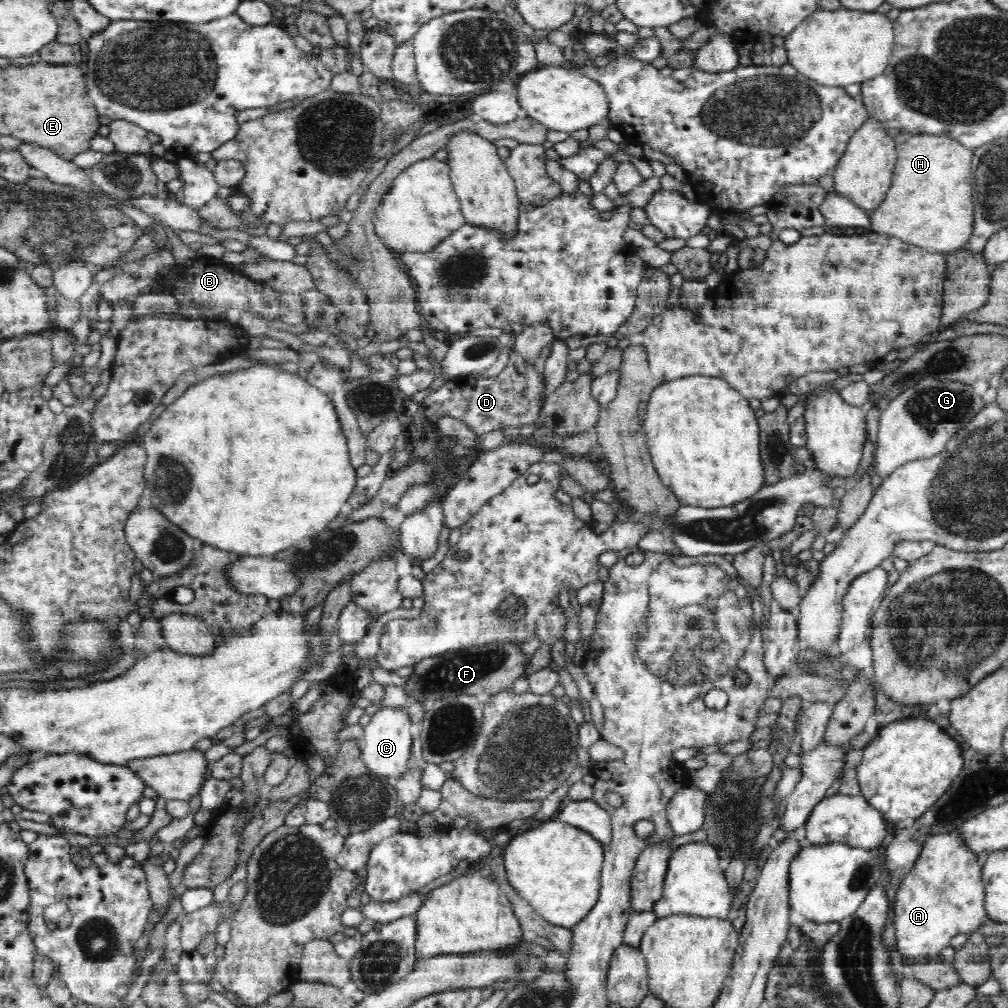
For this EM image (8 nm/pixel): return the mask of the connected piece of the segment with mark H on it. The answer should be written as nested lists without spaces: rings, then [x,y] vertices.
[[[912,135],[905,142],[897,144],[897,163],[893,183],[881,202],[878,210],[869,214],[870,229],[878,235],[890,234],[903,242],[942,254],[960,250],[973,235],[974,216],[972,216],[973,185],[970,184],[972,150],[958,144],[946,135]]]

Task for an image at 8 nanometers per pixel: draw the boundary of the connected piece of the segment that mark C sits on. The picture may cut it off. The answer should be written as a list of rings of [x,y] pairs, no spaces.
[[[382,708],[372,716],[368,726],[364,727],[364,750],[361,754],[368,771],[378,776],[386,776],[394,781],[409,772],[413,738],[410,734],[412,721],[404,712]]]

